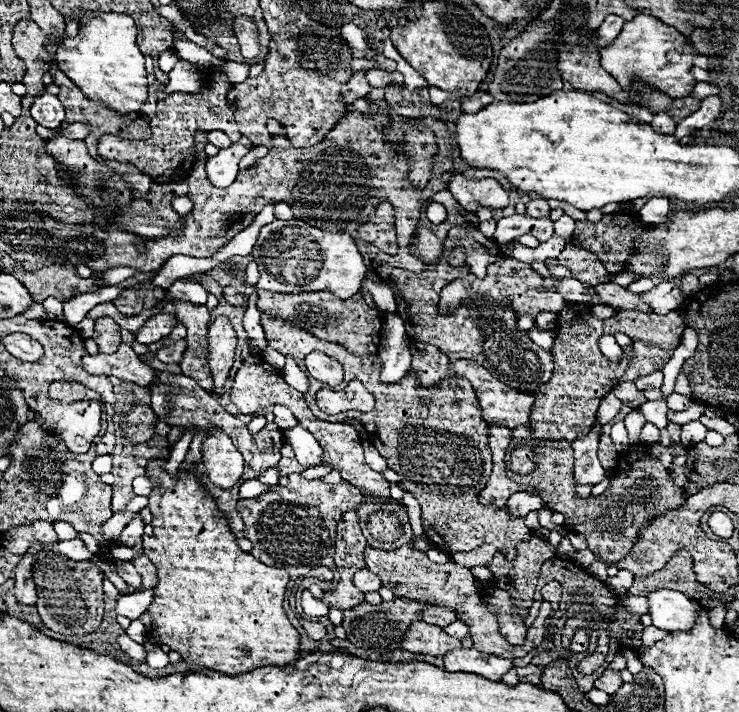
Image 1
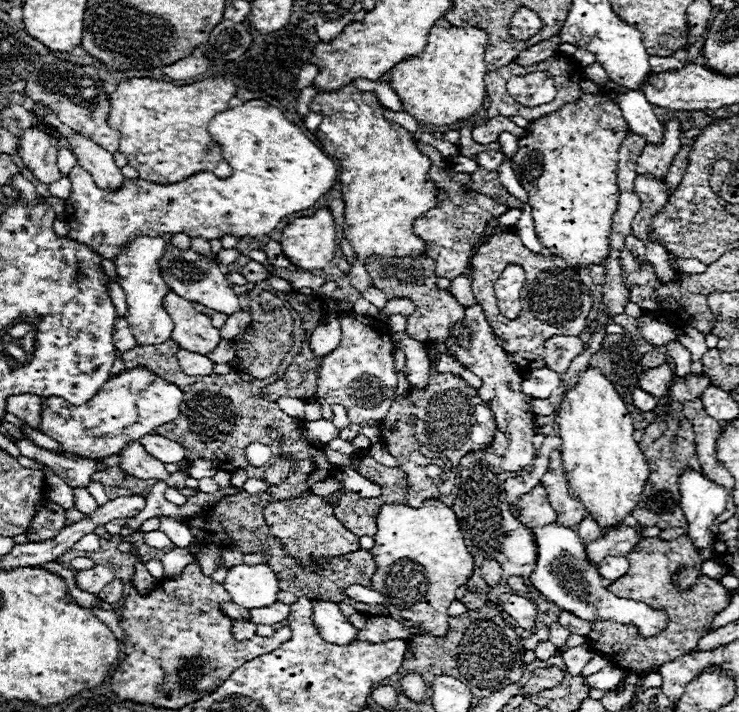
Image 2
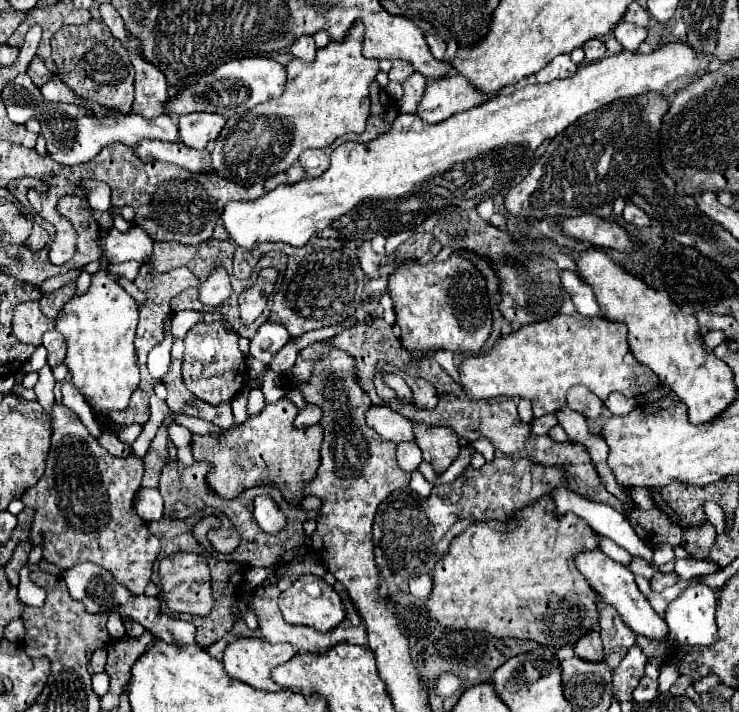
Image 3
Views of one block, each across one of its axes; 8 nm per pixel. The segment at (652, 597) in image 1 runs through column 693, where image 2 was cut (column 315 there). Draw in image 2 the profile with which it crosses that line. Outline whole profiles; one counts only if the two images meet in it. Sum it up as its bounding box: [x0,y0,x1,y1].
[312,600,358,644]

